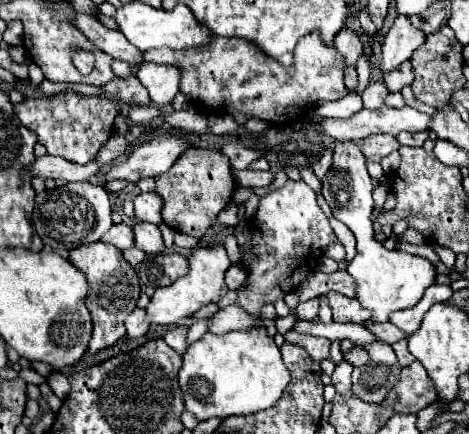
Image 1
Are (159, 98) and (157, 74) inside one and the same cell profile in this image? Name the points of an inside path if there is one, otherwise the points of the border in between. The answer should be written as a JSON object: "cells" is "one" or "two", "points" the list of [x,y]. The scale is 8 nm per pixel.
{"cells":"one","points":[[156,86]]}

